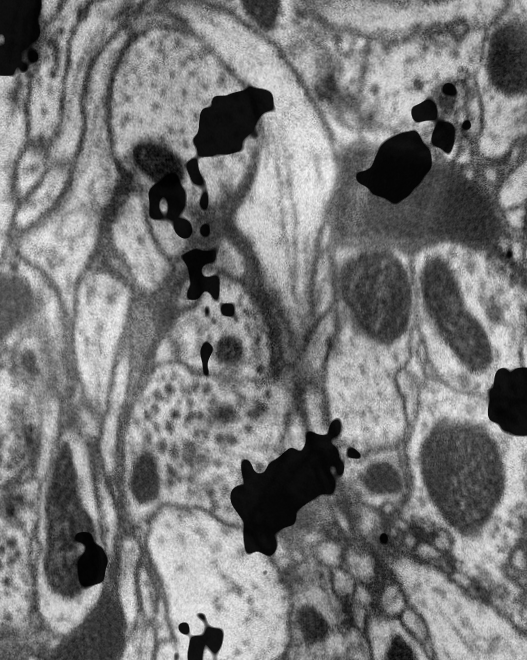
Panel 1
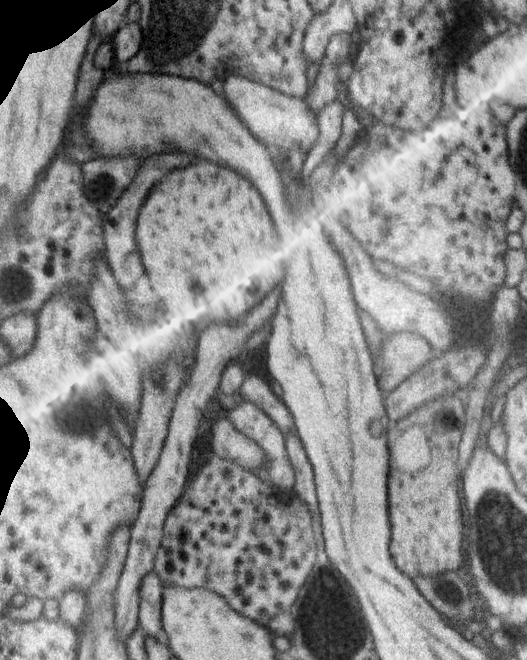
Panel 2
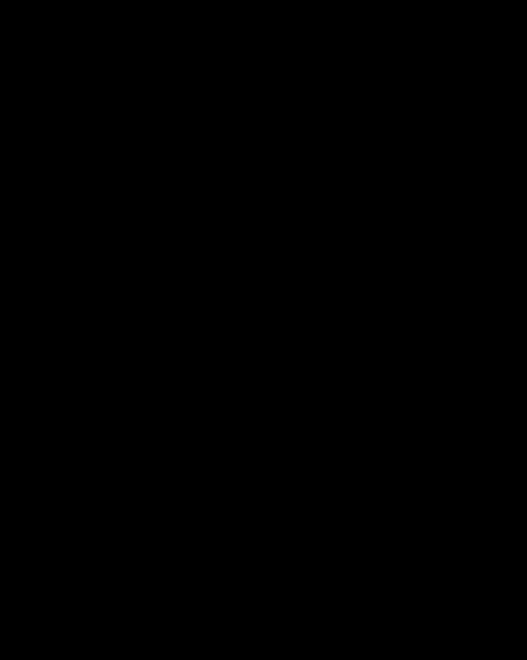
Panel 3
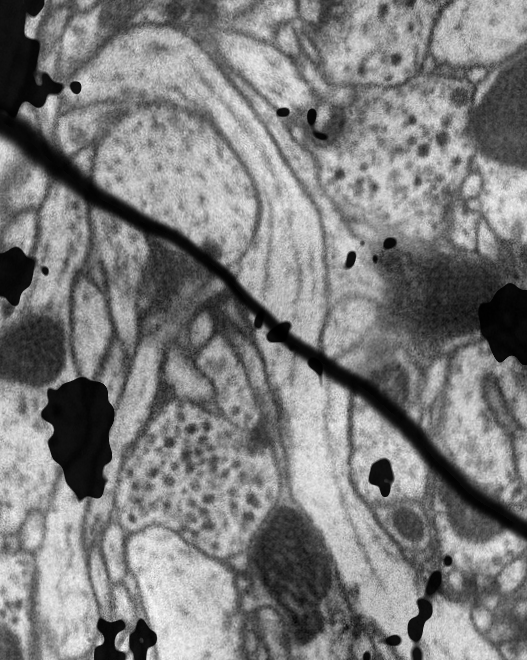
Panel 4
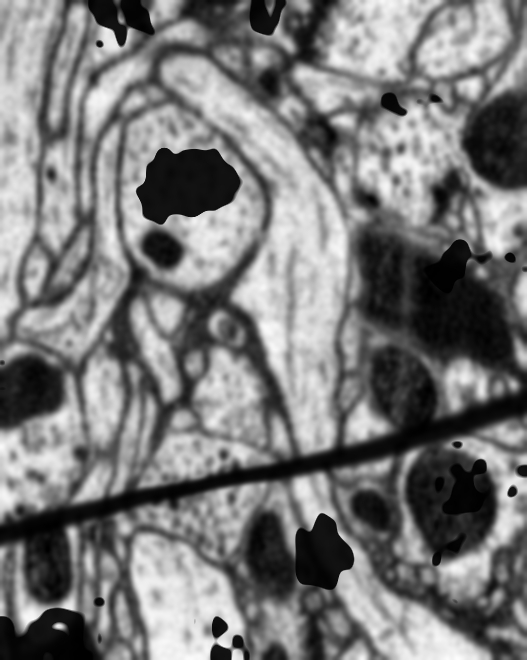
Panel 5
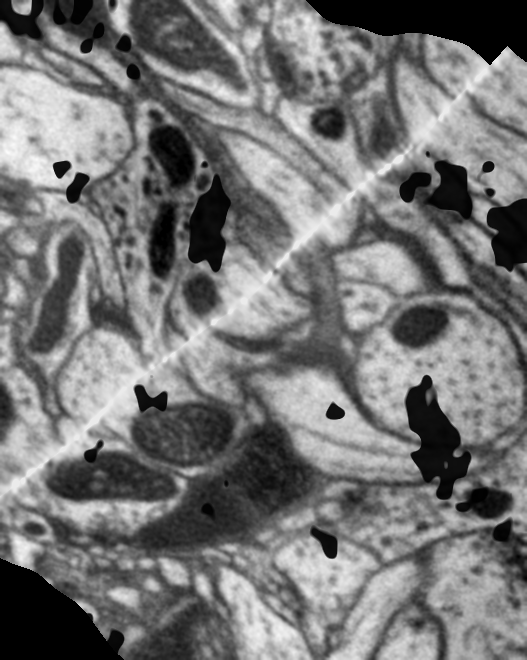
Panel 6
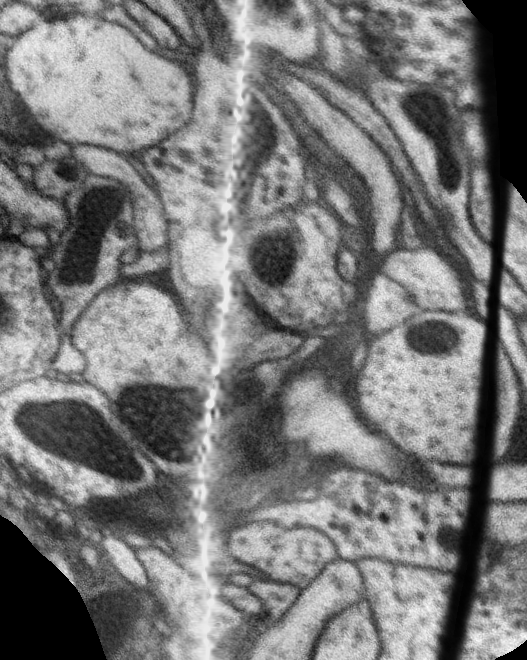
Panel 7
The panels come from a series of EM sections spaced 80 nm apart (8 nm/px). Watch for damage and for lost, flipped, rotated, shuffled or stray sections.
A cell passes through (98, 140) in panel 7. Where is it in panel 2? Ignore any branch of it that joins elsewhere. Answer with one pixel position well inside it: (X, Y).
(231, 658)

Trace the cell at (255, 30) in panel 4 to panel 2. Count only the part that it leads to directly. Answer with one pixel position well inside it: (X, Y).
(340, 17)

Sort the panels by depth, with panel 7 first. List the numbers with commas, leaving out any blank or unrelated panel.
7, 6, 1, 5, 4, 2

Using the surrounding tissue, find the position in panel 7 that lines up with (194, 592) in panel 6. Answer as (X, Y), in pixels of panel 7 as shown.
(125, 582)

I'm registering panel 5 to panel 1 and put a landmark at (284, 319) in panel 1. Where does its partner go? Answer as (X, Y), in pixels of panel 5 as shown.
(299, 382)

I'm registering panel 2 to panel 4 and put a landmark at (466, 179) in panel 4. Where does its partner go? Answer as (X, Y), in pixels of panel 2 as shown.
(506, 217)

